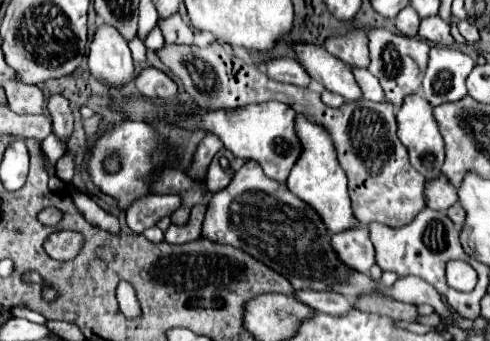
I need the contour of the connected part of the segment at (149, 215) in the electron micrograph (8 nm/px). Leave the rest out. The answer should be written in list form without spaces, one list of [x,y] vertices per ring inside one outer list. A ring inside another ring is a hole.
[[[167,194],[158,195],[144,195],[140,199],[136,199],[128,211],[126,211],[126,221],[128,227],[134,233],[144,233],[146,229],[154,227],[156,221],[160,217],[168,217],[172,215],[181,205],[181,198],[178,195]]]

